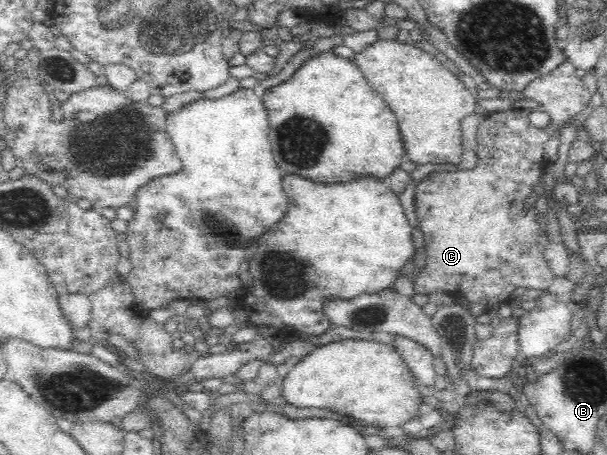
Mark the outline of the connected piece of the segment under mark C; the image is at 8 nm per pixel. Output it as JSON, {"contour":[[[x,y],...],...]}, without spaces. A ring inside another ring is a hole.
{"contour":[[[567,61],[556,70],[543,77],[534,79],[522,91],[525,99],[533,99],[539,105],[533,109],[509,109],[489,114],[476,131],[476,165],[465,170],[446,172],[437,169],[419,181],[413,195],[413,205],[418,219],[418,225],[425,237],[424,250],[426,264],[412,277],[415,293],[429,295],[431,292],[443,290],[451,293],[456,301],[469,302],[469,311],[475,315],[487,309],[499,309],[507,304],[513,291],[517,289],[535,289],[545,291],[553,279],[554,273],[545,260],[545,247],[549,245],[548,228],[539,225],[539,219],[547,217],[547,204],[544,200],[530,208],[525,208],[525,199],[530,197],[543,177],[548,160],[543,152],[543,145],[555,135],[571,117],[581,113],[591,104],[591,95],[576,74],[575,66]],[[532,111],[543,111],[549,115],[549,125],[539,129],[531,124],[529,115]]]}

